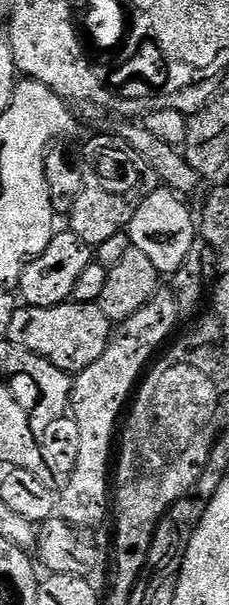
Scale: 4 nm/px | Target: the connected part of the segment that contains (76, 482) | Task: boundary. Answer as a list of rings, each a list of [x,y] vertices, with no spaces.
[[[160,288],[138,313],[113,330],[107,349],[98,360],[75,376],[69,406],[70,415],[76,418],[76,464],[64,492],[61,490],[58,495],[59,514],[72,526],[92,529],[88,527],[98,526],[104,514],[107,511],[109,514],[110,464],[114,459],[112,438],[118,435],[116,422],[119,419],[121,422],[127,401],[143,371],[157,354],[156,349],[171,335],[181,317],[172,291]]]

